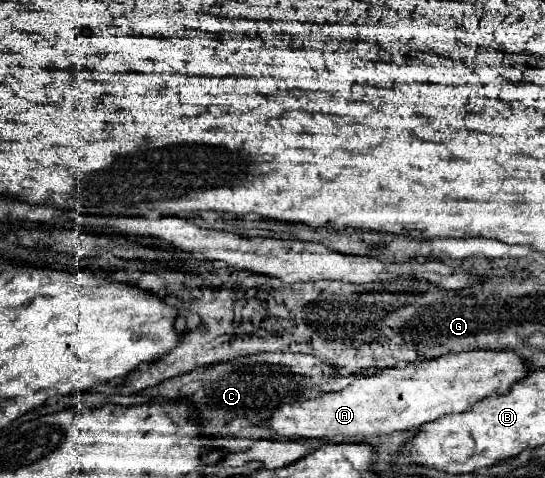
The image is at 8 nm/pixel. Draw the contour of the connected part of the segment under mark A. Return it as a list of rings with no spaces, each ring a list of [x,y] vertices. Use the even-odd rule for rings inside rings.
[[[471,350],[445,354],[421,364],[407,364],[405,368],[393,366],[375,374],[355,374],[357,378],[339,392],[279,406],[261,426],[271,430],[273,440],[329,440],[333,436],[367,438],[413,430],[441,416],[469,410],[475,402],[491,394],[505,394],[527,372],[525,360],[515,352]]]

